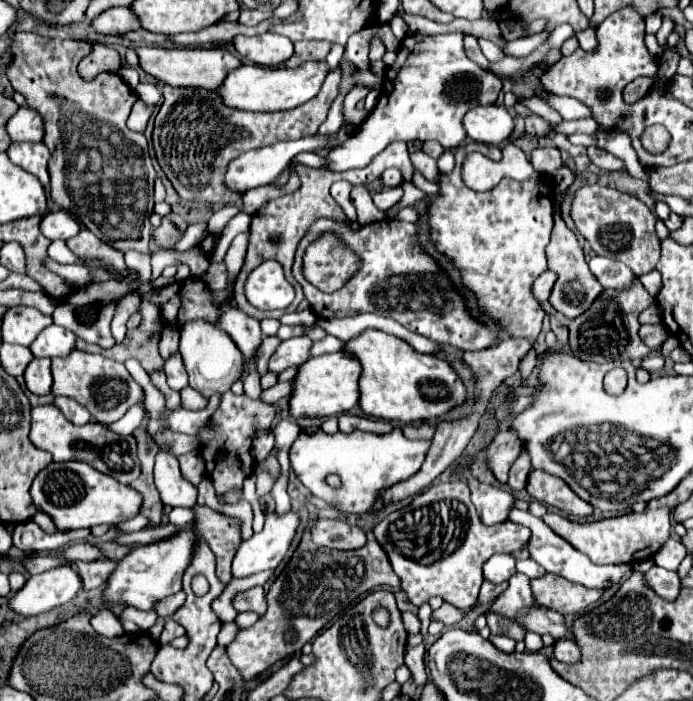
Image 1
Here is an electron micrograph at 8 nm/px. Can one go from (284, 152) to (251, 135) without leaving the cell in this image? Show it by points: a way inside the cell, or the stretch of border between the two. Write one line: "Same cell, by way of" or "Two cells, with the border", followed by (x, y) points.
Two cells, with the border (227, 167), (232, 160), (235, 160), (235, 157), (239, 157), (239, 155), (247, 151), (317, 134)

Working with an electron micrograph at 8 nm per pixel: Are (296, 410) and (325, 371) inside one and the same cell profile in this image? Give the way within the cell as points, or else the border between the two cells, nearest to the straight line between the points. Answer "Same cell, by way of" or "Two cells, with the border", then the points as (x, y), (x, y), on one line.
Same cell, by way of (310, 387)

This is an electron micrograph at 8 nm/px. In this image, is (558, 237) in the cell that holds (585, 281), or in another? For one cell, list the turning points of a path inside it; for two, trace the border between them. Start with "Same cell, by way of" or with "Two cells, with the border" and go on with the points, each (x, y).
Same cell, by way of (580, 260)

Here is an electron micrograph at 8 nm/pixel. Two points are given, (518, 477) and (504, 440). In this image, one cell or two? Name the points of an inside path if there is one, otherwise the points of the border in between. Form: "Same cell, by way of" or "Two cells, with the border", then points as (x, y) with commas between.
Two cells, with the border (506, 487), (508, 481), (508, 472), (511, 468), (511, 465), (515, 462), (515, 459), (517, 459), (517, 457), (522, 452), (524, 452)

